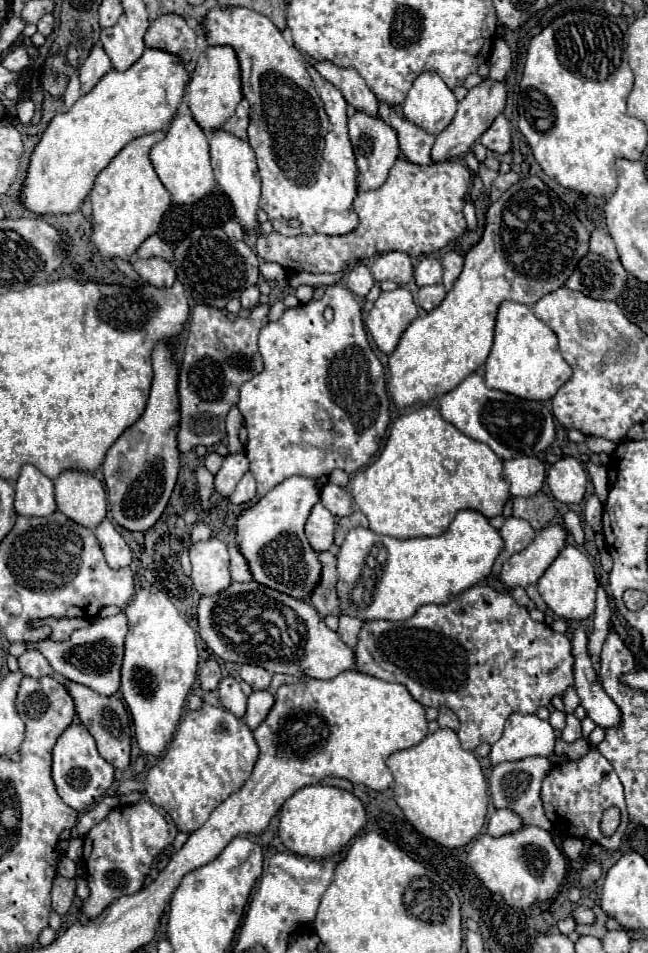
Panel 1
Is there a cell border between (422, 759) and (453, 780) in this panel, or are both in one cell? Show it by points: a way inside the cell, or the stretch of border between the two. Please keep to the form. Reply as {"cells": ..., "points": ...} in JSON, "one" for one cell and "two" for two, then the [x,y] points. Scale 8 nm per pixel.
{"cells":"one","points":[[436,771]]}

